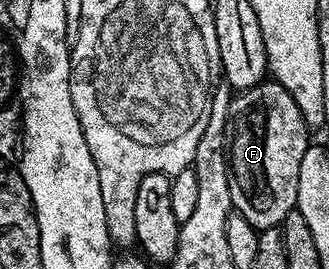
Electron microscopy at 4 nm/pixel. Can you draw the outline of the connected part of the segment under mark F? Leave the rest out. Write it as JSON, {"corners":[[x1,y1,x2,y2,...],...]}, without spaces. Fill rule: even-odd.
{"corners":[[275,80,259,82,254,88,233,93,228,104,228,128,226,153,228,155,228,183,232,197,232,209,241,214,258,231,280,226,290,211,297,209,298,176,302,168,302,156,307,152,310,127,305,122,294,96]]}

